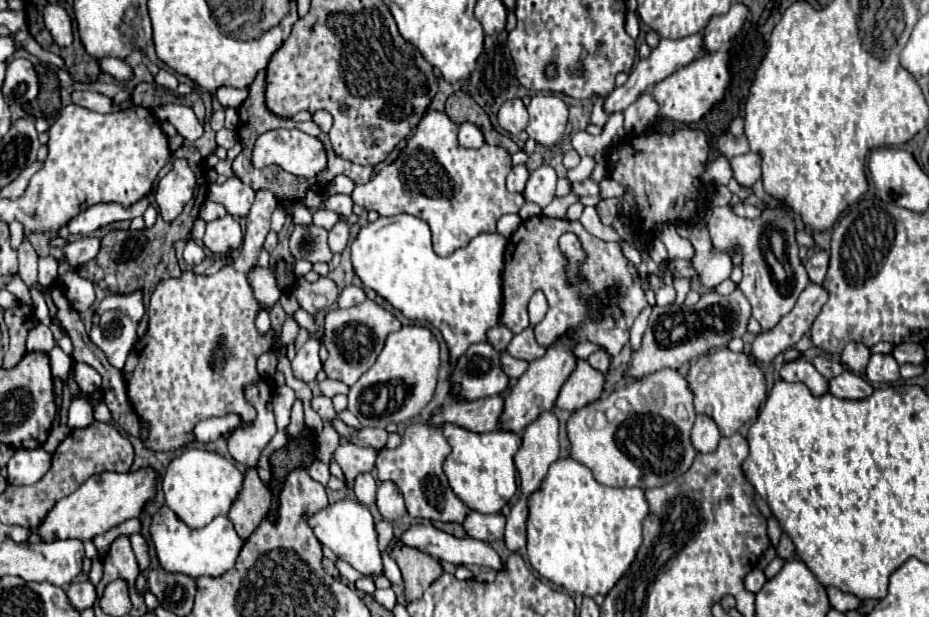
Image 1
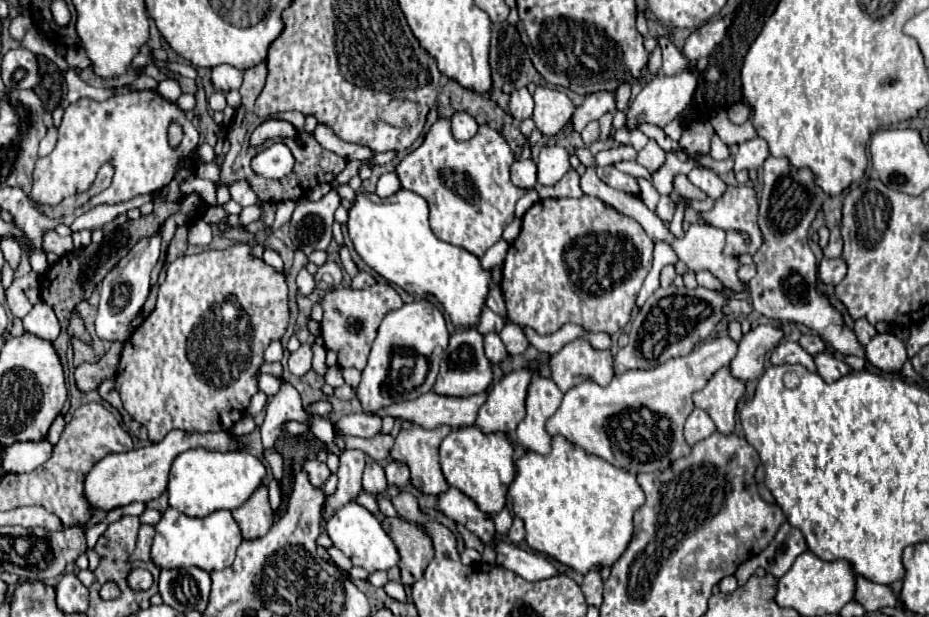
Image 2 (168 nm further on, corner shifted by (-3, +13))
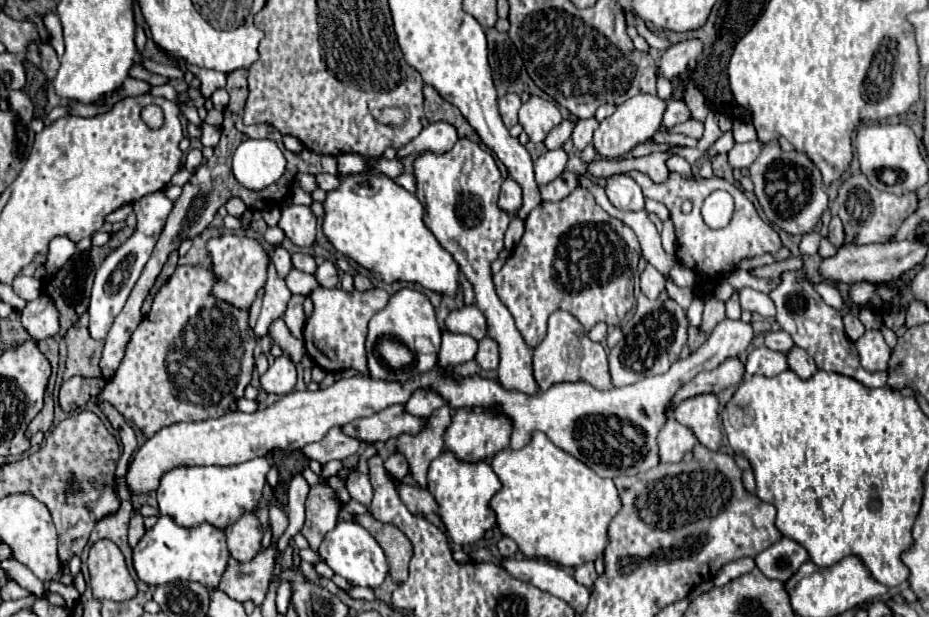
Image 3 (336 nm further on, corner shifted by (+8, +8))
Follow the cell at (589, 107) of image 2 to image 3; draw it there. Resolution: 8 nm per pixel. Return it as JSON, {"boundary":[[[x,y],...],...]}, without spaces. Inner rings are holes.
{"boundary":[[[566,118],[566,120],[562,120],[550,134],[548,134],[548,138],[544,140],[544,144],[546,144],[546,148],[548,150],[554,150],[554,148],[560,148],[568,138],[570,138],[570,134],[572,134],[572,130],[574,130],[574,126],[576,126],[576,120],[570,120],[570,118]]]}

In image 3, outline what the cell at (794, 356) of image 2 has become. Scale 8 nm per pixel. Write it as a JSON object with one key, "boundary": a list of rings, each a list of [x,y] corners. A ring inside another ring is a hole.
{"boundary":[[[766,346],[756,348],[750,352],[746,360],[746,374],[764,374],[764,376],[776,376],[780,372],[788,370],[786,356],[782,352],[774,352]]]}

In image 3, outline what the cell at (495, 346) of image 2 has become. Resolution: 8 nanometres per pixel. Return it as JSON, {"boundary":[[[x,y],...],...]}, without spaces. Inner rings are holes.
{"boundary":[[[448,330],[442,332],[442,346],[438,354],[438,364],[462,364],[474,360],[478,354],[478,342],[474,338],[468,338],[466,334],[452,334]]]}

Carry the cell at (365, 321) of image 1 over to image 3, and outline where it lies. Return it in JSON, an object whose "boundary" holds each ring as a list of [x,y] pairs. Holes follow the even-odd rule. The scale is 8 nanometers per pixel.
{"boundary":[[[316,288],[310,294],[310,298],[314,302],[314,312],[304,326],[304,344],[308,356],[326,372],[340,372],[346,368],[354,368],[356,372],[366,374],[368,366],[364,358],[366,354],[364,342],[366,342],[368,322],[372,314],[376,314],[388,304],[390,294],[382,288],[372,288],[366,292],[358,292],[358,290],[346,292],[342,288],[332,288],[332,290]]]}

